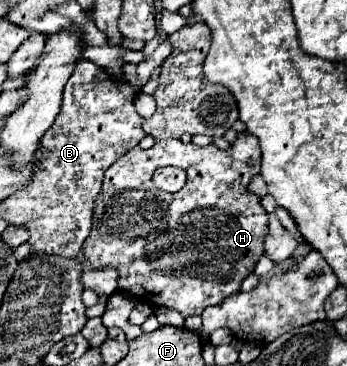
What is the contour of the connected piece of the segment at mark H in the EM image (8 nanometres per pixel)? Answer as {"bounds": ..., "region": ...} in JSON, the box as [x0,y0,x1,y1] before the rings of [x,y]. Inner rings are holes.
{"bounds":[84,132,268,316],"region":[[[240,132],[236,142],[228,148],[228,150],[220,150],[216,146],[196,146],[196,144],[184,144],[180,140],[158,140],[152,148],[142,150],[140,146],[134,146],[132,150],[128,150],[128,154],[120,156],[106,172],[104,172],[104,184],[100,190],[100,198],[96,198],[96,206],[94,206],[94,216],[92,216],[92,232],[84,242],[84,260],[94,268],[94,270],[102,270],[102,268],[114,268],[118,270],[118,290],[130,294],[134,300],[138,302],[146,302],[150,306],[164,306],[170,310],[178,310],[184,316],[194,316],[194,314],[202,314],[208,306],[216,306],[220,304],[224,298],[236,294],[240,290],[242,280],[254,270],[254,266],[258,264],[260,256],[264,254],[264,238],[268,236],[268,212],[262,208],[260,198],[252,192],[248,192],[248,184],[250,180],[260,172],[260,148],[258,148],[258,138],[250,132]],[[162,166],[176,166],[182,168],[188,174],[188,180],[184,184],[182,190],[168,194],[158,190],[152,184],[152,174],[162,168]]]}

